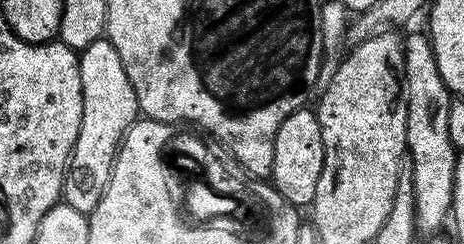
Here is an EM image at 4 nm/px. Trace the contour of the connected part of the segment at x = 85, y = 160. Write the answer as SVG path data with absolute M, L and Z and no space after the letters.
M106 39L90 43L79 54L80 74L82 75L82 127L78 127L78 139L74 143L72 158L68 160L68 170L64 172L63 204L74 207L74 211L89 214L98 207L98 199L110 183L116 153L128 128L136 122L140 108L126 79L126 67L118 59L118 51Z

